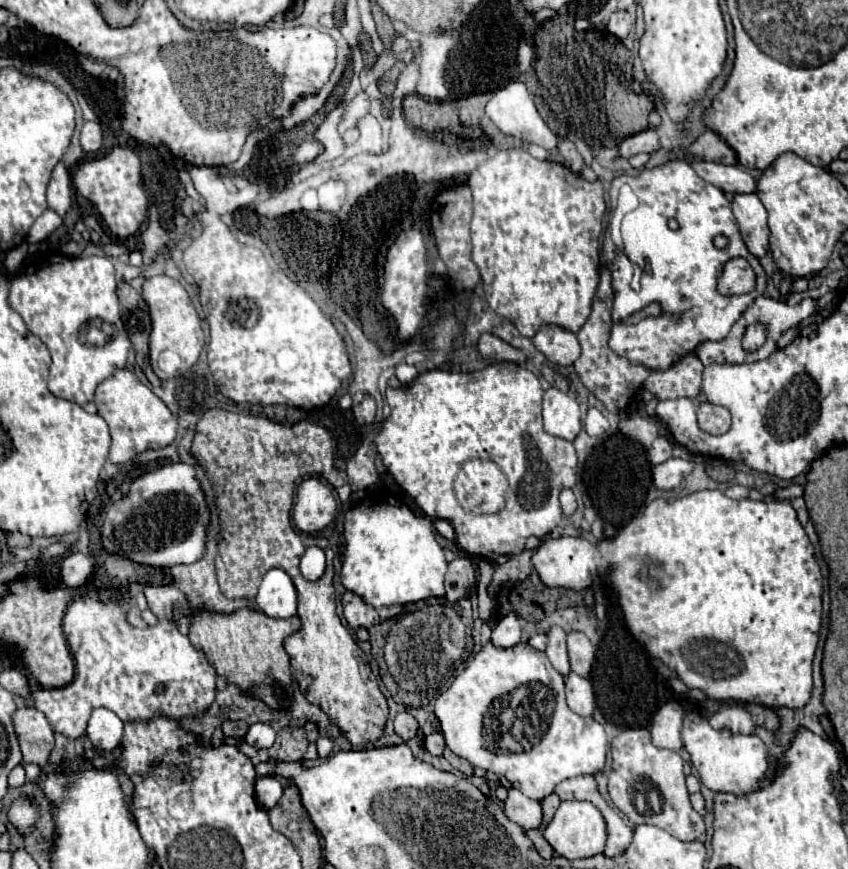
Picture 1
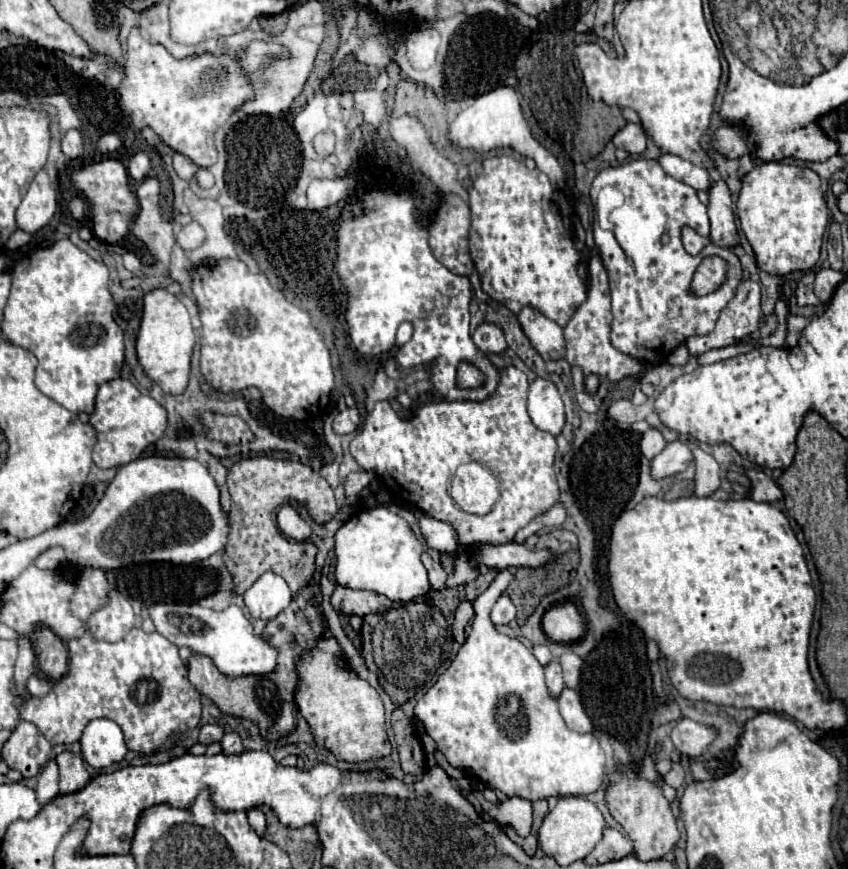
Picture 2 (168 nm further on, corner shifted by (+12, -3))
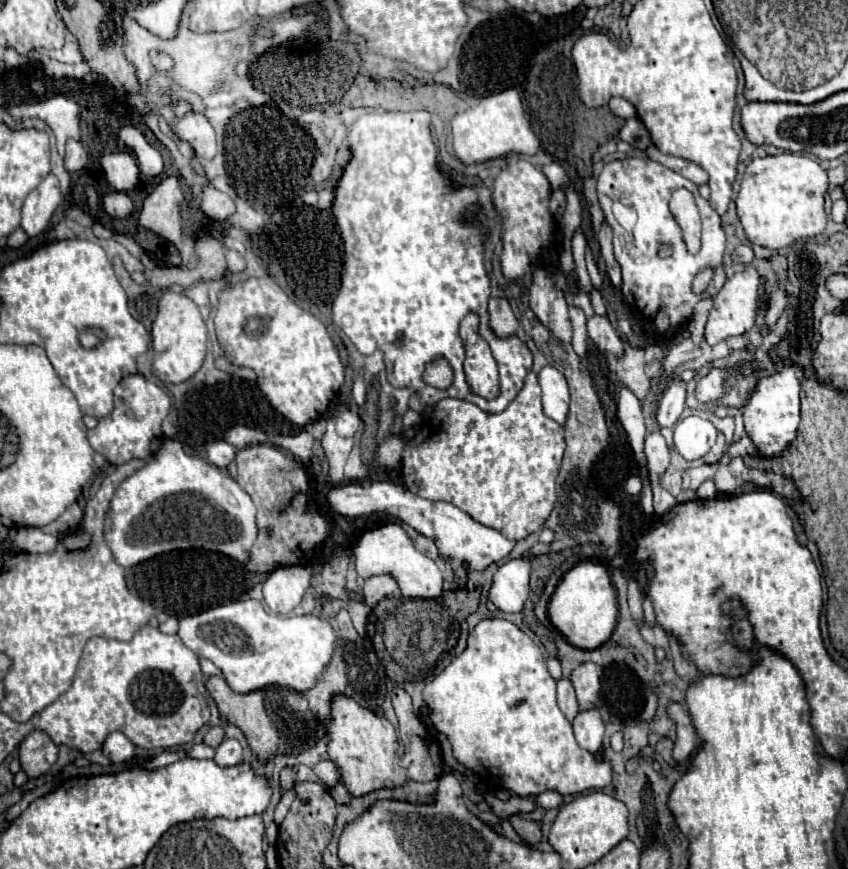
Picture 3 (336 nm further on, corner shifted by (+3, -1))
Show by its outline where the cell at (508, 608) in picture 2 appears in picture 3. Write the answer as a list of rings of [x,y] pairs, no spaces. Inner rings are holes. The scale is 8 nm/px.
[[[512,559],[504,563],[494,573],[494,585],[488,599],[504,613],[520,613],[528,597],[528,579],[530,579],[530,559]]]

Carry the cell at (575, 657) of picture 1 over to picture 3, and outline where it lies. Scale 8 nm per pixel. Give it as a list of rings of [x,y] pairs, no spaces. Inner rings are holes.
[[[580,663],[572,671],[570,679],[574,683],[580,707],[600,705],[600,675],[602,675],[602,669],[594,663]]]

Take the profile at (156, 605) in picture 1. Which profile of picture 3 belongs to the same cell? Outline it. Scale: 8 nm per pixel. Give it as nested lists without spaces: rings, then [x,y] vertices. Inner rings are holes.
[[[254,599],[232,601],[196,615],[178,617],[178,635],[184,645],[196,655],[210,659],[222,671],[228,685],[238,693],[248,693],[266,685],[284,685],[296,691],[308,691],[310,687],[314,687],[322,669],[328,665],[334,645],[340,639],[340,633],[318,615],[300,615],[286,619],[276,613],[268,613],[264,605]]]

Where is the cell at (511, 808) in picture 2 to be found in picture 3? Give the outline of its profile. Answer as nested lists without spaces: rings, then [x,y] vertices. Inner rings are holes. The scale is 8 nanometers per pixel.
[[[546,791],[546,793],[542,793],[542,795],[538,795],[538,797],[534,799],[534,803],[536,803],[538,807],[544,807],[544,809],[558,807],[562,801],[564,801],[562,795],[558,795],[558,793],[554,793],[554,791]]]

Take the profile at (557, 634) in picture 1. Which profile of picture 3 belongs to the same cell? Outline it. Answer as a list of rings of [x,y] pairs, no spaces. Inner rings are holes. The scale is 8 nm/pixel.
[[[562,677],[558,679],[558,705],[564,711],[564,715],[572,721],[574,715],[578,713],[578,701],[576,701],[576,693],[574,693],[574,685],[570,679]]]

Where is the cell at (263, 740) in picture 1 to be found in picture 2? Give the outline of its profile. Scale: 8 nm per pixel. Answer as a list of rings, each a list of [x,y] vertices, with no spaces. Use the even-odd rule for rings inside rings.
[[[225,733],[225,737],[221,739],[221,747],[223,747],[223,755],[237,755],[243,753],[243,743],[241,737],[237,733]]]

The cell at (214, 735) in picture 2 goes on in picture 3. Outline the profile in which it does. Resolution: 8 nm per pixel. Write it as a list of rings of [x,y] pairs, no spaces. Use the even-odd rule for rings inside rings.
[[[220,725],[210,727],[210,729],[206,731],[206,735],[204,735],[204,743],[210,745],[210,747],[218,747],[222,741],[224,741],[224,729],[222,729]]]

